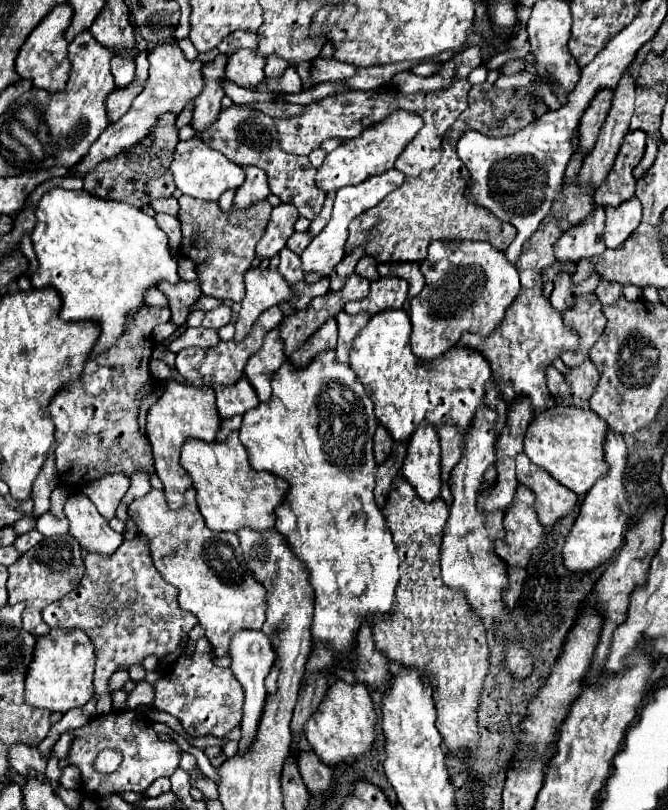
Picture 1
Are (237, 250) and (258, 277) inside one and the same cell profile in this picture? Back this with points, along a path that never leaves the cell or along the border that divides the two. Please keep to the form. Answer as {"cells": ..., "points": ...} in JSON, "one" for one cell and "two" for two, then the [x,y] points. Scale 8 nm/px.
{"cells":"two","points":[[241,303],[241,300],[244,296],[243,274],[247,272],[249,268],[252,268]]}

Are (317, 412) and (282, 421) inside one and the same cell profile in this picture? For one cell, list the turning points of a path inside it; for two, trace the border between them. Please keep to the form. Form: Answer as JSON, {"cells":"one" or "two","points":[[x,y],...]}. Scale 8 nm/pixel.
{"cells":"one","points":[[301,418]]}

